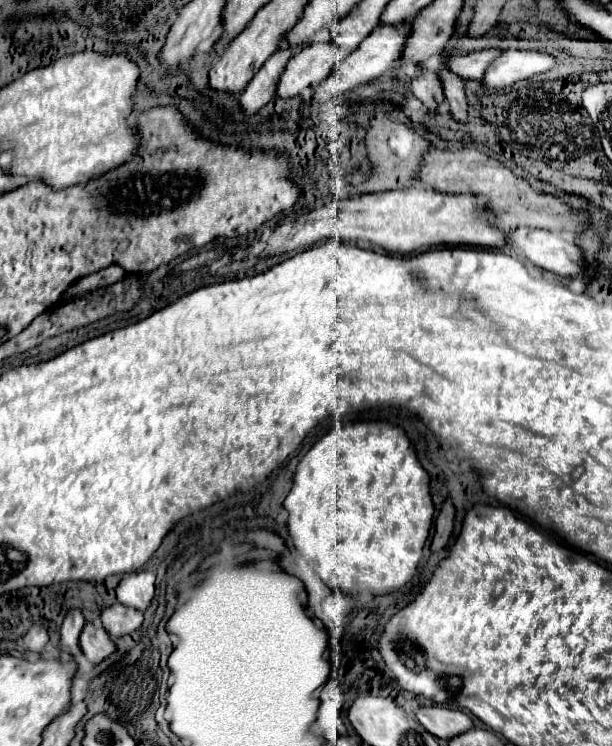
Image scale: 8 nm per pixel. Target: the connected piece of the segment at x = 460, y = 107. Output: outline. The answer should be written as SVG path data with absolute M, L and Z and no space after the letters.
M445 67L439 73L441 73L441 79L443 79L445 99L449 101L449 107L451 107L451 117L457 123L467 123L469 115L467 115L467 99L465 99L465 91L463 91L463 79L453 75Z

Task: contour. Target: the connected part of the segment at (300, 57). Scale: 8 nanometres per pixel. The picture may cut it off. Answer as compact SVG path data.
M313 43L295 53L279 75L275 95L281 99L301 95L313 83L325 79L331 69L341 63L349 53L333 43Z

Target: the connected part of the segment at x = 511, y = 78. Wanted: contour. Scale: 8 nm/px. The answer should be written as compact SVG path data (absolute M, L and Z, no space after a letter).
M501 51L499 57L487 67L481 83L487 89L505 89L517 81L529 79L537 73L545 73L555 65L555 57L535 51Z

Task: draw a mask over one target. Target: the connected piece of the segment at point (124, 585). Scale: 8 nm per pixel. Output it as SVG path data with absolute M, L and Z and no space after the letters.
M151 571L129 573L119 581L115 593L119 603L145 611L155 595L155 575Z

